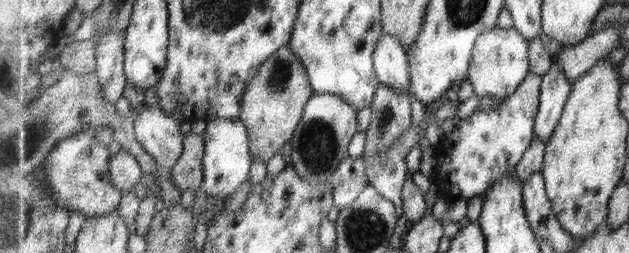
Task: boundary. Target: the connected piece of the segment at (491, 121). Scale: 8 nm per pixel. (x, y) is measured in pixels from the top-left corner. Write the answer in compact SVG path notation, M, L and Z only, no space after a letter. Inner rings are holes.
M533 72L520 88L499 104L499 109L477 109L466 120L458 120L451 135L443 135L435 147L433 181L437 194L447 201L472 199L487 194L508 172L514 172L536 138L542 76Z

